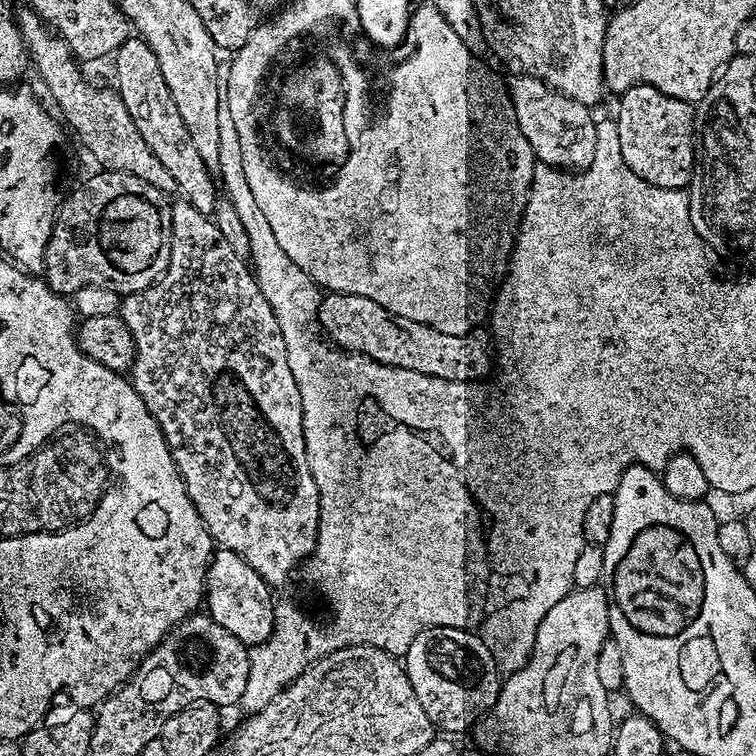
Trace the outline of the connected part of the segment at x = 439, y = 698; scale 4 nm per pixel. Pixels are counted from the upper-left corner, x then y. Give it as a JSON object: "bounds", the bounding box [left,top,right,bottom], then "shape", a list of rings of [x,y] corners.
{"bounds":[402,628,502,734],"shape":[[[423,628],[419,634],[412,637],[408,651],[402,657],[402,667],[408,675],[408,681],[422,710],[426,712],[426,718],[430,718],[432,725],[439,731],[441,728],[444,731],[441,733],[444,734],[464,732],[468,727],[469,731],[491,708],[500,693],[502,680],[497,669],[489,663],[485,653],[474,643],[472,633],[457,628]]]}

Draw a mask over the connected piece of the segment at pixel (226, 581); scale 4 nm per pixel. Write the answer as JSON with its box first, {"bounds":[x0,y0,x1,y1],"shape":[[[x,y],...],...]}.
{"bounds":[204,547,274,646],"shape":[[[217,547],[213,551],[204,574],[204,599],[207,615],[211,616],[222,630],[228,630],[230,634],[245,646],[255,646],[264,644],[268,640],[268,635],[272,632],[272,617],[274,615],[274,599],[270,593],[270,586],[262,577],[253,570],[242,558],[225,548]]]}

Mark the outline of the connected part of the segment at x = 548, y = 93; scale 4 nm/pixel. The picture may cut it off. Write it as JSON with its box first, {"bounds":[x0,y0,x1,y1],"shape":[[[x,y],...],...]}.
{"bounds":[507,74,596,170],"shape":[[[523,74],[507,81],[508,97],[512,99],[518,126],[530,142],[532,153],[541,164],[551,164],[561,170],[583,170],[594,162],[596,120],[593,109],[574,98],[555,92],[538,78]]]}

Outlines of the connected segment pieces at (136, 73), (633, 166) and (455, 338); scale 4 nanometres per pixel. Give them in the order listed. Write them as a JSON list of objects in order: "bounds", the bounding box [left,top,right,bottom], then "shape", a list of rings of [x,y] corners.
[{"bounds":[114,38,218,217],"shape":[[[129,38],[124,40],[120,49],[114,53],[115,60],[114,87],[120,93],[122,102],[126,102],[126,110],[130,110],[134,126],[138,126],[138,134],[146,138],[146,146],[150,146],[158,162],[162,162],[162,166],[170,170],[179,195],[187,200],[190,206],[194,206],[194,210],[211,217],[215,213],[218,199],[217,181],[213,173],[206,170],[206,164],[199,157],[194,142],[190,142],[186,122],[182,122],[182,114],[178,114],[178,106],[174,106],[174,98],[170,98],[170,86],[166,86],[166,78],[162,78],[162,66],[158,66],[154,50],[150,50],[145,40]]]},{"bounds":[614,84,696,189],"shape":[[[645,84],[626,90],[619,100],[620,113],[615,113],[614,119],[618,126],[618,146],[626,166],[647,184],[687,189],[692,182],[692,164],[696,161],[693,105]]]},{"bounds":[318,294,494,382],"shape":[[[328,294],[321,299],[318,323],[323,335],[335,347],[369,356],[374,362],[401,368],[430,378],[450,382],[480,382],[494,368],[494,352],[488,349],[490,336],[483,327],[466,334],[442,334],[425,324],[401,322],[378,302],[358,294]]]}]

